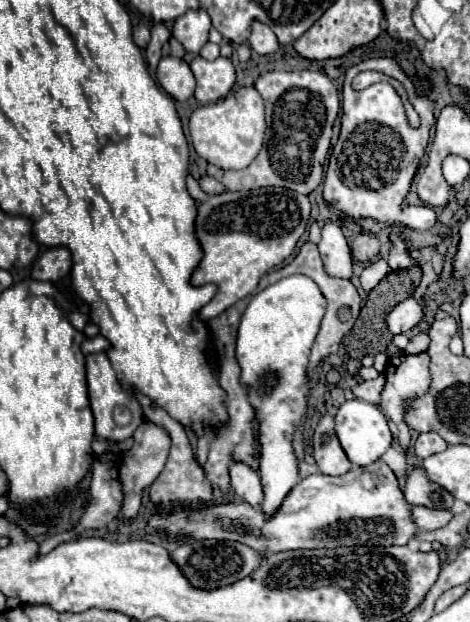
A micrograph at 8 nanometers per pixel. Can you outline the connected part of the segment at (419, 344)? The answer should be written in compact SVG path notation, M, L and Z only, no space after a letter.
M423 331L409 341L405 351L407 353L421 353L421 351L427 351L427 347L429 347L429 335L427 335L427 331Z

